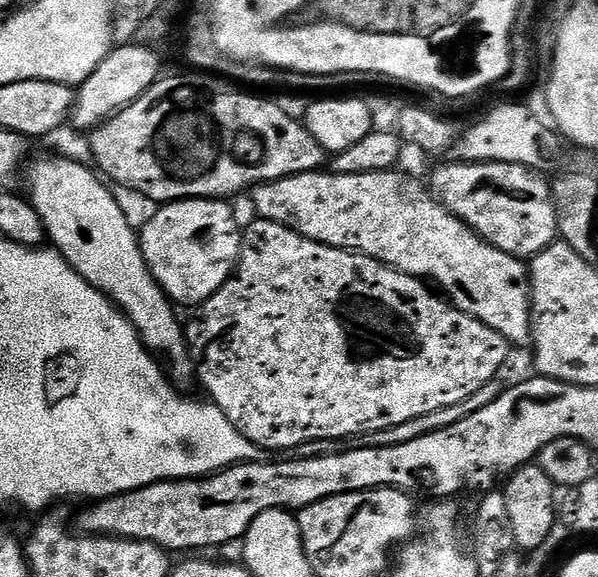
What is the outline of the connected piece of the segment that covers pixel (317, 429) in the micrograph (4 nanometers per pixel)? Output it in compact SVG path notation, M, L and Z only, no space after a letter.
M255 220L243 230L240 259L232 276L210 300L199 306L200 318L192 326L190 324L187 326L186 336L194 362L195 376L198 381L200 377L205 391L212 396L209 397L211 404L218 406L222 415L230 419L232 426L242 435L246 435L246 439L250 439L250 443L254 443L262 451L268 449L295 451L299 445L306 443L359 439L367 433L398 427L398 423L410 423L410 419L430 415L430 411L442 411L442 407L454 407L454 403L470 399L474 391L482 391L486 383L495 381L501 376L500 368L507 363L510 352L506 338L498 335L498 331L486 327L486 323L457 309L451 300L443 296L435 297L421 278L400 273L373 257L367 257L365 253L335 249L312 241L295 229L288 229L276 221Z

